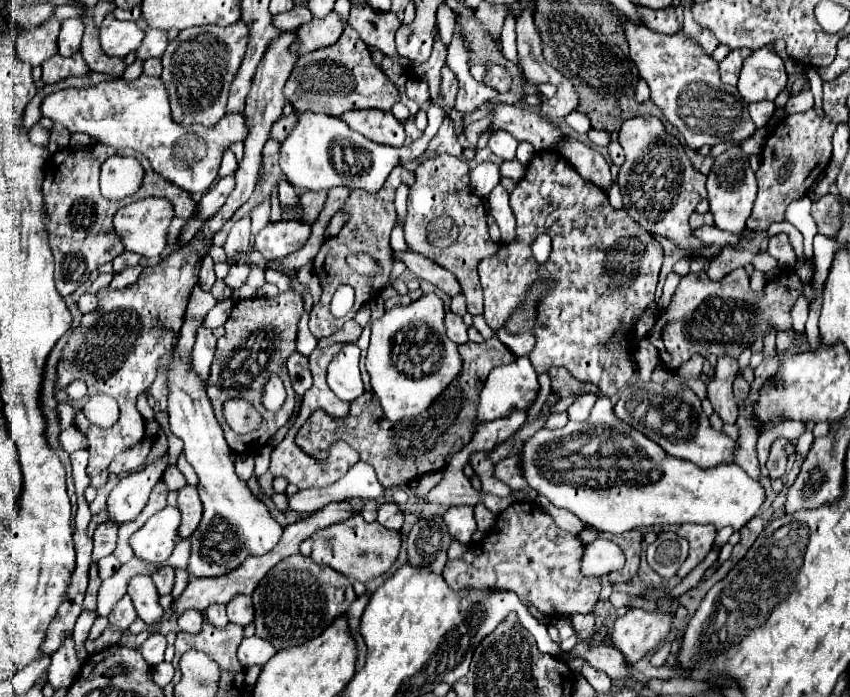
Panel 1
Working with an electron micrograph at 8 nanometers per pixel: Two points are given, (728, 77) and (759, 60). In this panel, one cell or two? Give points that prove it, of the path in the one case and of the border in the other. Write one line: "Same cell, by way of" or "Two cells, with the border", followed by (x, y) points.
Two cells, with the border (737, 86), (744, 61), (749, 57), (749, 54), (751, 54), (752, 51)

